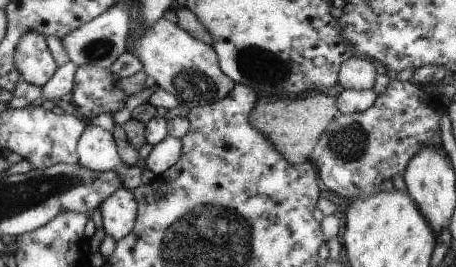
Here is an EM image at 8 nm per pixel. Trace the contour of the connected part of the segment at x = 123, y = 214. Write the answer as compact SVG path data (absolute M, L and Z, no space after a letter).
M119 188L99 207L102 211L102 227L106 235L115 241L123 240L136 227L139 202L132 190Z

